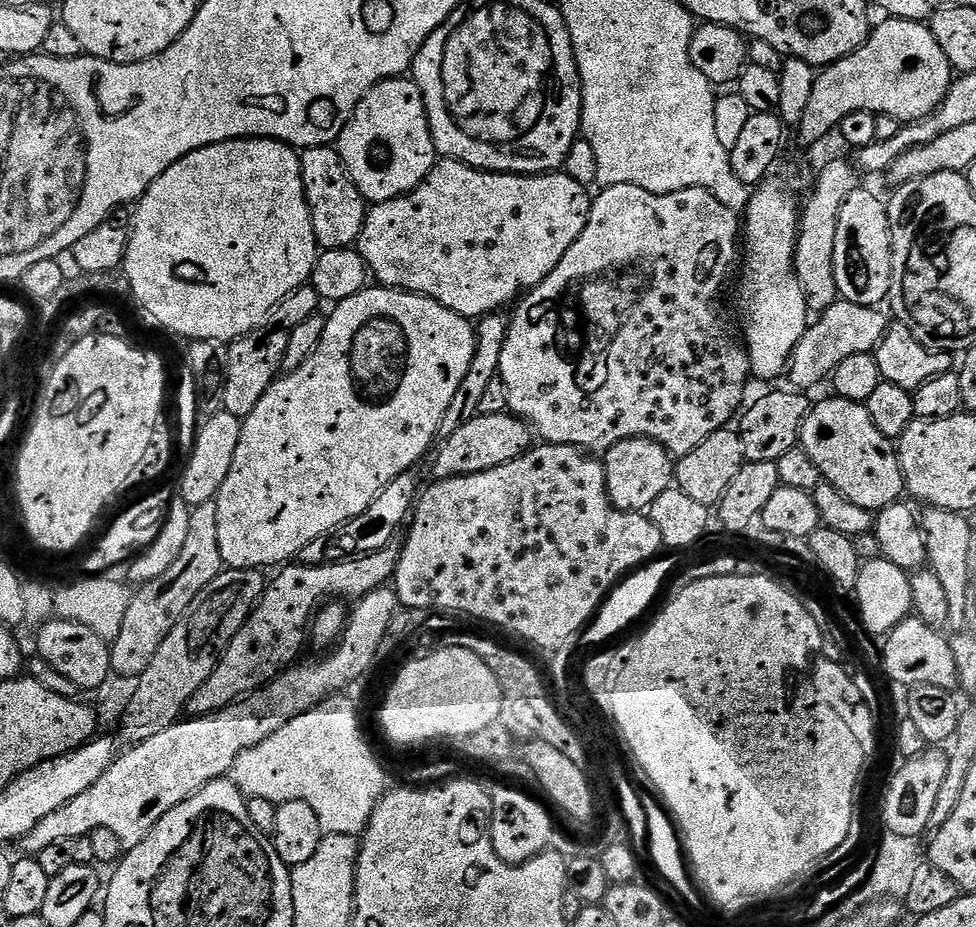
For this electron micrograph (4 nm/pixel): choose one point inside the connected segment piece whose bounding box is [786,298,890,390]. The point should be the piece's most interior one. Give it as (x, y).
(845, 328)

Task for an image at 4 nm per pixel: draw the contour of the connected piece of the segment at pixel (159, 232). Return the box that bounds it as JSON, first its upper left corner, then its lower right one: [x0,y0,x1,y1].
[122,140,318,342]

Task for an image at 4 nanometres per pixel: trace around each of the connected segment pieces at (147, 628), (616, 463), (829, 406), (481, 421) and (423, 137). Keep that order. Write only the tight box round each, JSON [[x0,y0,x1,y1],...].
[[110,501,225,678],[602,436,674,513],[799,399,906,514],[432,412,534,480],[338,79,438,204]]

